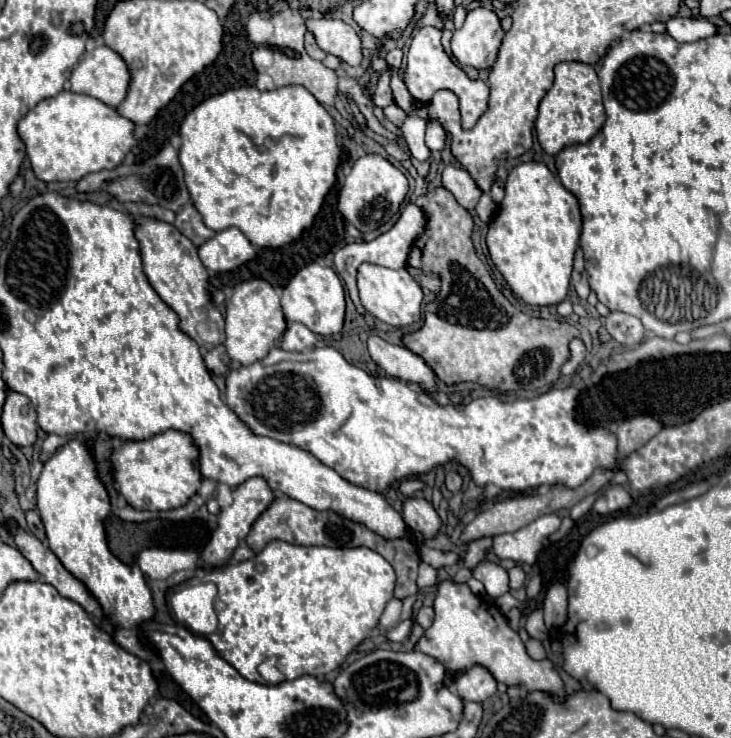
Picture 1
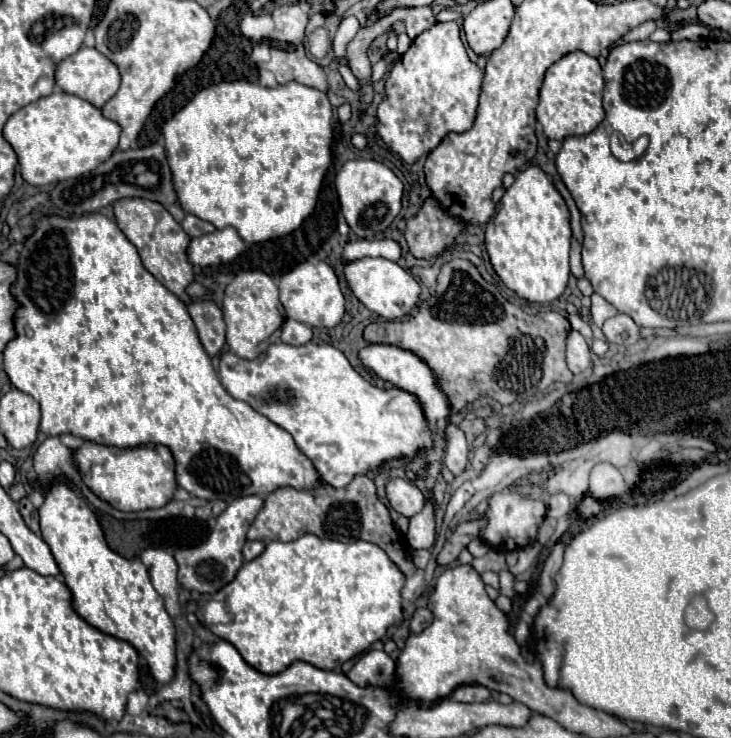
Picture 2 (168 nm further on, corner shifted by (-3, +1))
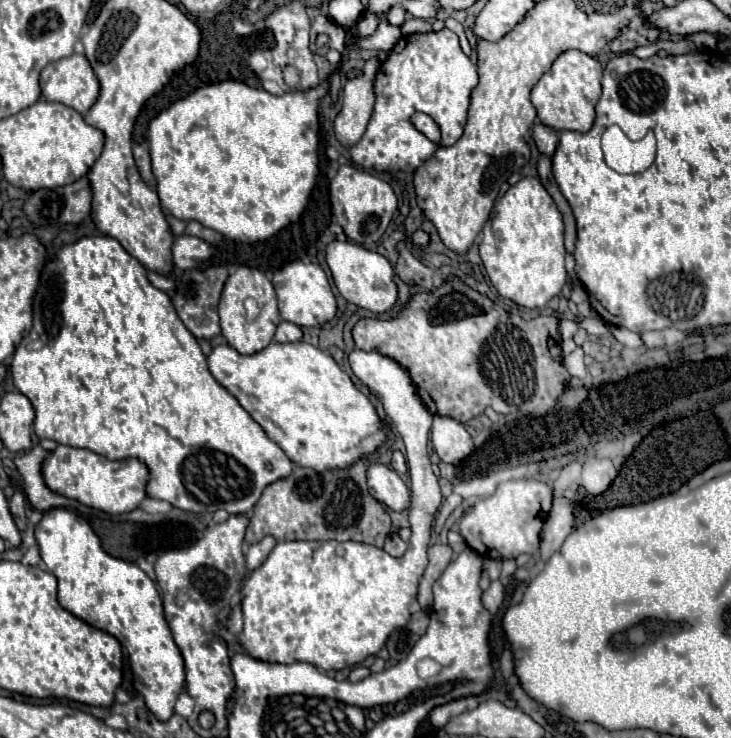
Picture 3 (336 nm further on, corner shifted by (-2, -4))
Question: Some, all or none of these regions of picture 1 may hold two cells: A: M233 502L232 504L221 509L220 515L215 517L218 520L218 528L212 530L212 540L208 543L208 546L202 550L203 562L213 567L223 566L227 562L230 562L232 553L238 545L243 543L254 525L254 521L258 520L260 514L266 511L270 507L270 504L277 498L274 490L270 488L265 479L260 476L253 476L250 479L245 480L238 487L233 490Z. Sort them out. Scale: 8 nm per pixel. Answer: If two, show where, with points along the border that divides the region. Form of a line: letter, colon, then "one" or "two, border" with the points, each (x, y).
A: one

